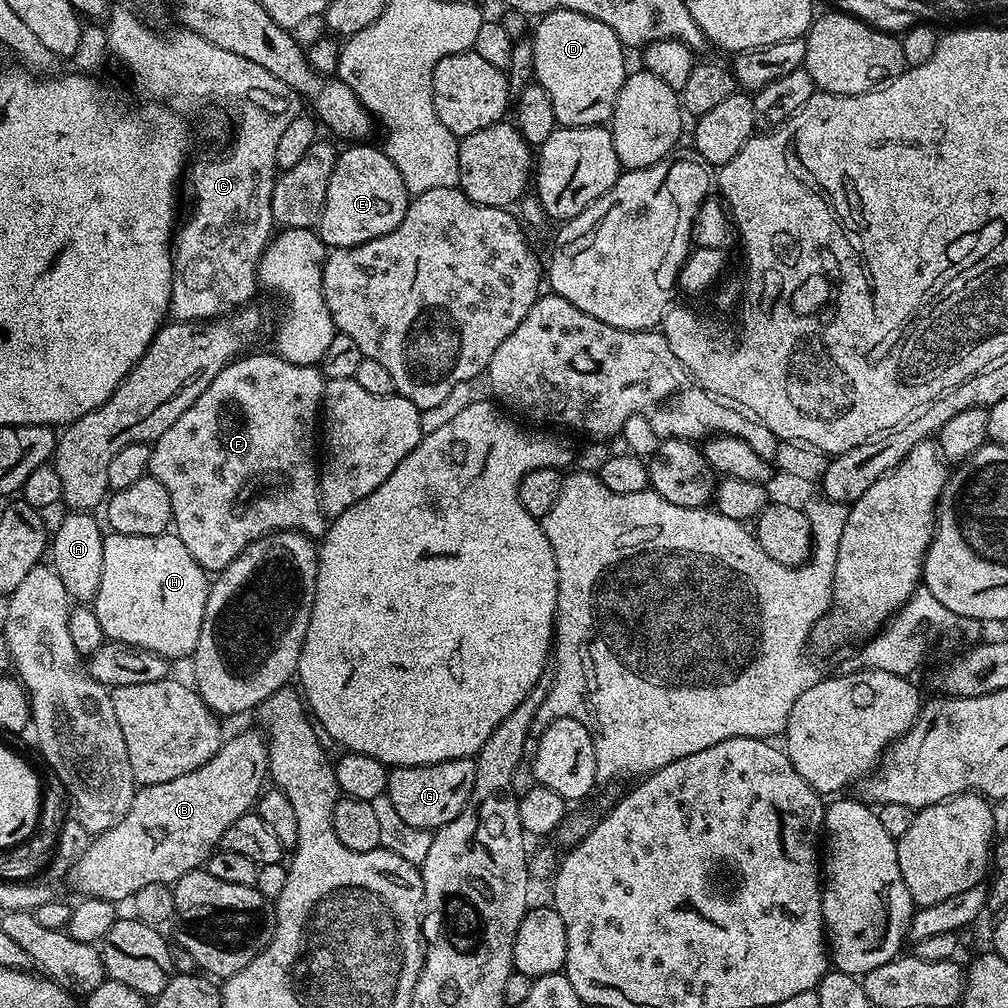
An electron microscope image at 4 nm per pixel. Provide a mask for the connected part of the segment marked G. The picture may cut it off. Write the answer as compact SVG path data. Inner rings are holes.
M454 758L446 762L434 762L426 766L402 766L392 768L388 774L387 796L394 802L394 810L410 826L435 830L454 822L462 814L462 806L470 802L474 790L476 761L472 758Z

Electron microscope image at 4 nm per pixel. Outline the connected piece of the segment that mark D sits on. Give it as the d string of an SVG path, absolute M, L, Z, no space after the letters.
M559 8L539 17L530 37L534 80L541 84L546 94L550 94L550 106L554 106L557 125L562 128L607 125L612 119L626 75L626 49L618 34L598 18Z

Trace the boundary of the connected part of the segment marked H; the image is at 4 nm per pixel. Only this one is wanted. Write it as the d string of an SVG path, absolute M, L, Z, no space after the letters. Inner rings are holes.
M109 531L102 546L102 582L98 582L94 611L109 641L150 650L176 662L179 656L191 657L195 653L209 587L210 580L204 569L194 562L190 550L182 546L176 535L131 536Z

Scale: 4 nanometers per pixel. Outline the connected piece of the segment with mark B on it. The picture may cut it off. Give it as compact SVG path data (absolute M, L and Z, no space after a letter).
M259 731L256 732L240 732L233 740L225 739L214 754L214 758L210 758L210 762L198 766L198 770L190 770L190 774L182 774L182 778L174 778L171 782L143 785L143 787L137 791L135 798L130 802L130 810L126 810L123 818L114 826L110 826L110 830L99 833L99 835L89 843L88 849L71 865L72 884L80 891L79 895L81 897L93 896L94 898L102 898L103 900L113 902L121 902L120 900L127 901L135 892L142 890L142 886L150 886L150 882L173 885L178 878L182 878L182 874L197 871L197 869L207 861L208 857L219 849L222 834L226 834L226 830L237 818L242 818L242 814L253 811L254 805L259 801L261 792L265 791L266 781L269 779L268 741Z

